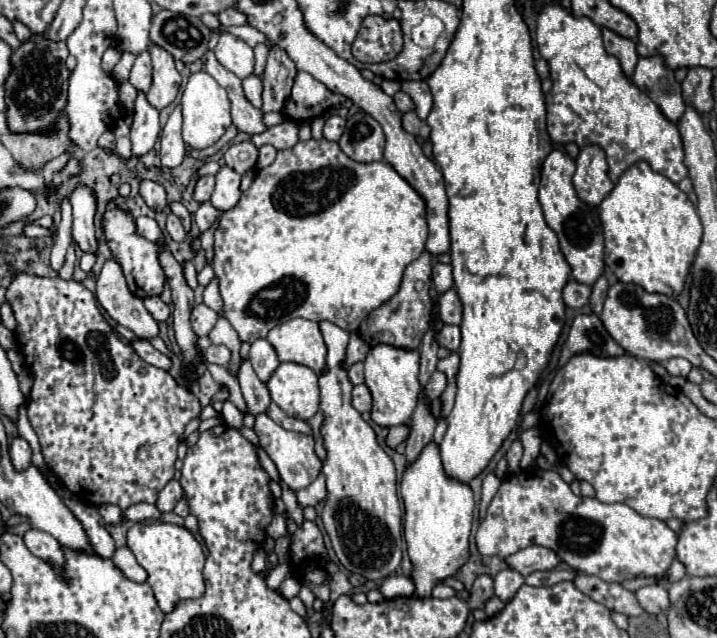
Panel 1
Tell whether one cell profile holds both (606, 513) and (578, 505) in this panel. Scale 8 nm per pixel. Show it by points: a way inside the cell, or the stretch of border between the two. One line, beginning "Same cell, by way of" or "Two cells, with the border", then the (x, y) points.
Same cell, by way of (592, 513)

